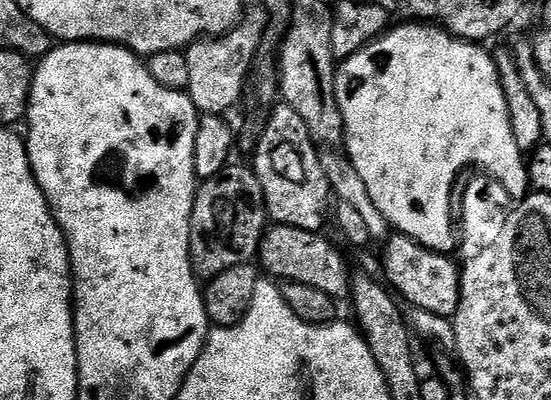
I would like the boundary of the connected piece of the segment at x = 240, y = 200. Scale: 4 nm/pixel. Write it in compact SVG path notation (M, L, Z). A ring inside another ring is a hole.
M229 165L221 175L205 180L197 188L191 213L193 271L201 280L209 281L228 269L250 263L259 254L269 221L265 194L253 168Z

